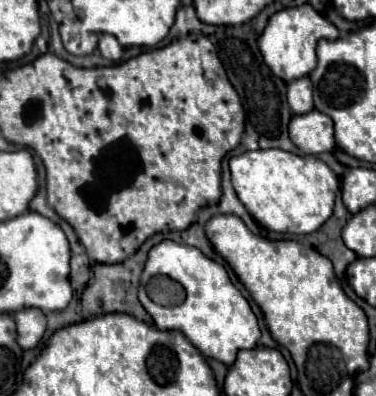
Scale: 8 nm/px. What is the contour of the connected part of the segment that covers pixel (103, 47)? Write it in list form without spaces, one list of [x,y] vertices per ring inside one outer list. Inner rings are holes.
[[[102,35],[100,41],[98,41],[98,51],[104,59],[108,61],[120,61],[122,59],[122,53],[124,49],[120,47],[120,43],[112,37],[112,35]]]

